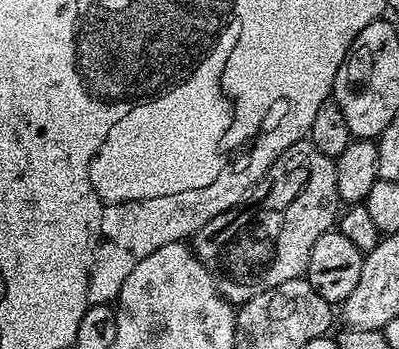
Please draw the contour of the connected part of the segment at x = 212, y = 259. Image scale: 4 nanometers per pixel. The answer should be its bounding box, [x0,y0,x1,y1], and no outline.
[191,138,343,306]

